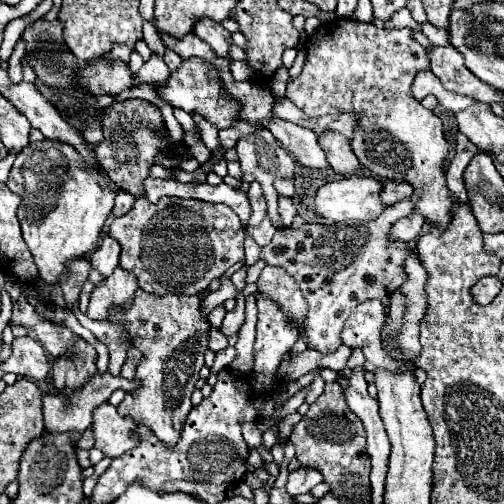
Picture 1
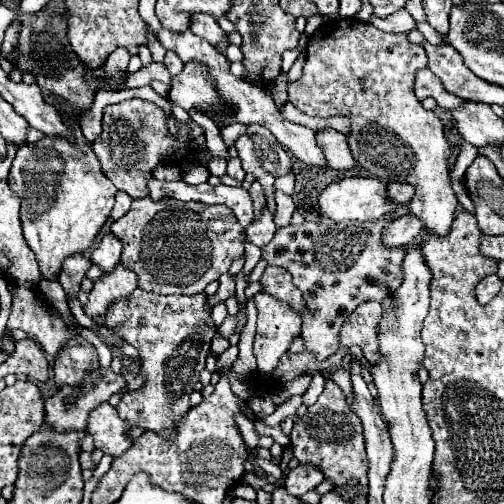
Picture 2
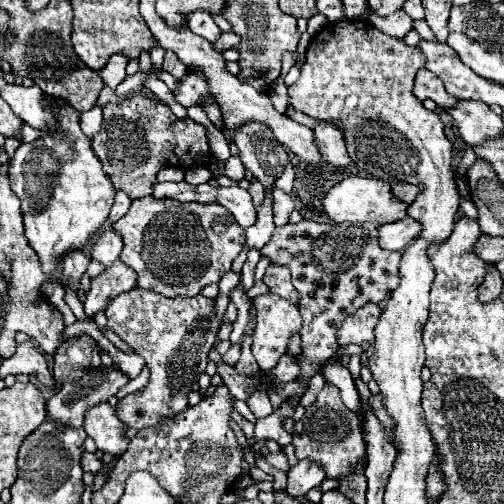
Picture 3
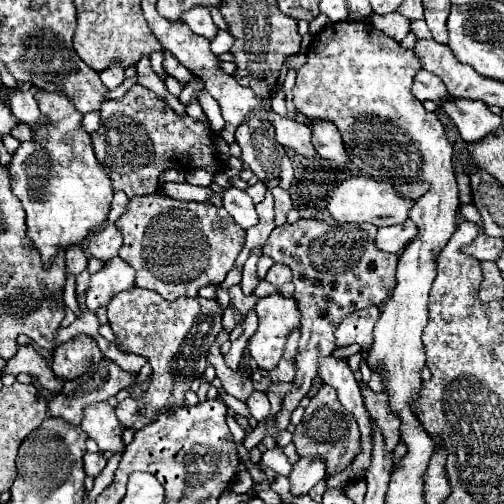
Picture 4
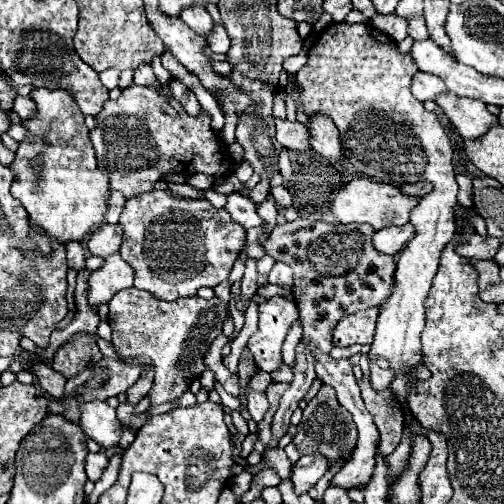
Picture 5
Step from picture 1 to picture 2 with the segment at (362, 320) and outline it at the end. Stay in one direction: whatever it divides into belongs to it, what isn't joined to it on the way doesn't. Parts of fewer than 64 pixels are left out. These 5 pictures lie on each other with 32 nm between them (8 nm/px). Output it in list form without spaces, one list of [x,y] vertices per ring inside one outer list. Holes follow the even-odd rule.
[[[364,302],[360,304],[352,316],[344,322],[340,330],[340,342],[342,346],[360,346],[366,360],[370,364],[376,364],[382,356],[378,350],[378,326],[382,322],[384,308],[380,302]]]

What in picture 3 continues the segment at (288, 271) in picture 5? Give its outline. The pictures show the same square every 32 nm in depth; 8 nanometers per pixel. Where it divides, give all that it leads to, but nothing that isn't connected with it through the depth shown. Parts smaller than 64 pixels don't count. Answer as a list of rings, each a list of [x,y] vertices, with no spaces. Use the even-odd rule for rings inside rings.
[[[270,264],[268,270],[266,270],[266,274],[264,274],[264,278],[262,278],[262,282],[270,288],[272,294],[278,294],[280,298],[286,298],[286,300],[290,300],[292,304],[300,306],[300,298],[298,298],[296,288],[294,288],[292,282],[290,282],[290,272],[288,272],[288,268]]]

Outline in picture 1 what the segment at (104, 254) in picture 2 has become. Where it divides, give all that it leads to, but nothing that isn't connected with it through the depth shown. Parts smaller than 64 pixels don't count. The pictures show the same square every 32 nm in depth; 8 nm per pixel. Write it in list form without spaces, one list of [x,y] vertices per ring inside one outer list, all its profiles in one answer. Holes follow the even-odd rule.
[[[104,236],[102,244],[92,252],[92,268],[106,278],[118,266],[118,256],[120,256],[120,244],[116,244],[116,240],[112,240],[110,236]]]

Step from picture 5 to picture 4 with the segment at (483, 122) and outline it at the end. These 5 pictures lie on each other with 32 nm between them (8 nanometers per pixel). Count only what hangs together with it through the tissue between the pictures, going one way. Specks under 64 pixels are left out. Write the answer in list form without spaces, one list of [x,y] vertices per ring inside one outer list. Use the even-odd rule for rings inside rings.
[[[454,98],[452,102],[444,102],[442,108],[456,122],[460,136],[468,144],[476,144],[502,128],[502,118],[492,114],[484,102]]]

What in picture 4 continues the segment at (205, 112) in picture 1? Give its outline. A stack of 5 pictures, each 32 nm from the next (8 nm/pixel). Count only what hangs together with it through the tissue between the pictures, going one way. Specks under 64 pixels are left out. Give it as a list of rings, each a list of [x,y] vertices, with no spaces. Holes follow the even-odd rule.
[[[194,76],[188,84],[184,84],[184,88],[182,88],[182,92],[180,92],[180,102],[182,102],[184,106],[188,106],[192,100],[198,98],[198,94],[200,94],[202,90],[204,90],[202,80],[200,80],[198,76]]]

